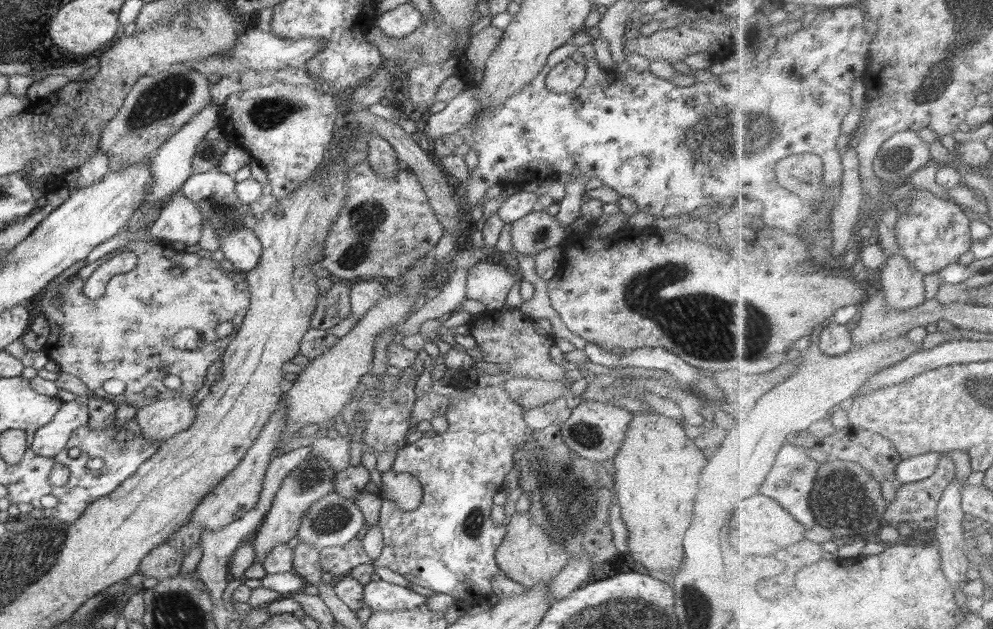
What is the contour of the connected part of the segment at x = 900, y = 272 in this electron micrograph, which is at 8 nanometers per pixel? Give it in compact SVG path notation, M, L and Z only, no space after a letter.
M897 231L882 234L882 244L888 255L888 264L882 271L882 286L887 292L888 304L901 311L922 307L926 301L926 277L906 256L899 243Z

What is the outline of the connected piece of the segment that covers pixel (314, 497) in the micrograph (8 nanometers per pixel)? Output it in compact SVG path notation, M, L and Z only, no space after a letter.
M309 455L307 460L297 466L280 485L278 493L272 502L270 511L263 519L262 525L252 535L256 560L264 561L272 549L280 544L287 544L292 538L297 537L302 516L310 510L310 506L315 504L326 494L335 491L334 478L335 470L325 459Z

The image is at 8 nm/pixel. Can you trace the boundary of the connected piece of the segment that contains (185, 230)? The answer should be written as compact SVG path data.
M176 192L145 231L157 239L182 242L188 246L200 240L202 219L198 207L184 193Z

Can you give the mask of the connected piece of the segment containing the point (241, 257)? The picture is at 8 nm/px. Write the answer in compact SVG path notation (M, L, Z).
M236 227L228 229L225 233L217 234L219 249L230 260L236 271L247 273L256 268L263 248L259 238L252 229Z

